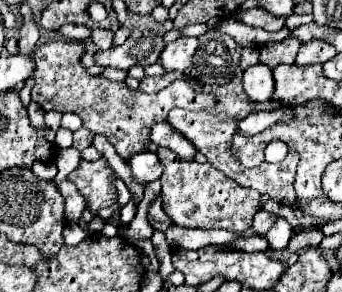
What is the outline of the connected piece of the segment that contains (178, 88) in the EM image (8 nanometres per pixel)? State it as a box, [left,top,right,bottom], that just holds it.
[32,40,216,160]

